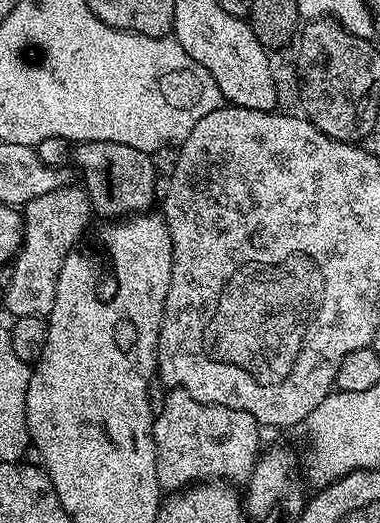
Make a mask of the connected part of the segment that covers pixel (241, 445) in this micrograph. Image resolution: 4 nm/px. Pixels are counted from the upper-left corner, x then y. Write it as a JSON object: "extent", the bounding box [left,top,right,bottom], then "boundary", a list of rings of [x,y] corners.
{"extent":[153,389,262,493],"boundary":[[[170,389],[163,410],[155,416],[153,423],[159,486],[171,493],[192,484],[211,481],[245,484],[254,473],[262,451],[260,432],[261,425],[248,412],[223,405],[202,404],[183,389]]]}

